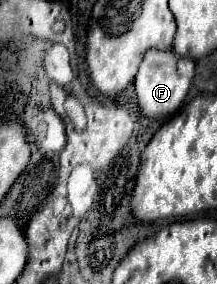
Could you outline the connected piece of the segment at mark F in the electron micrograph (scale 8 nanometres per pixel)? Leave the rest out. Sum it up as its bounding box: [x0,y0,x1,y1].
[135,50,195,118]

